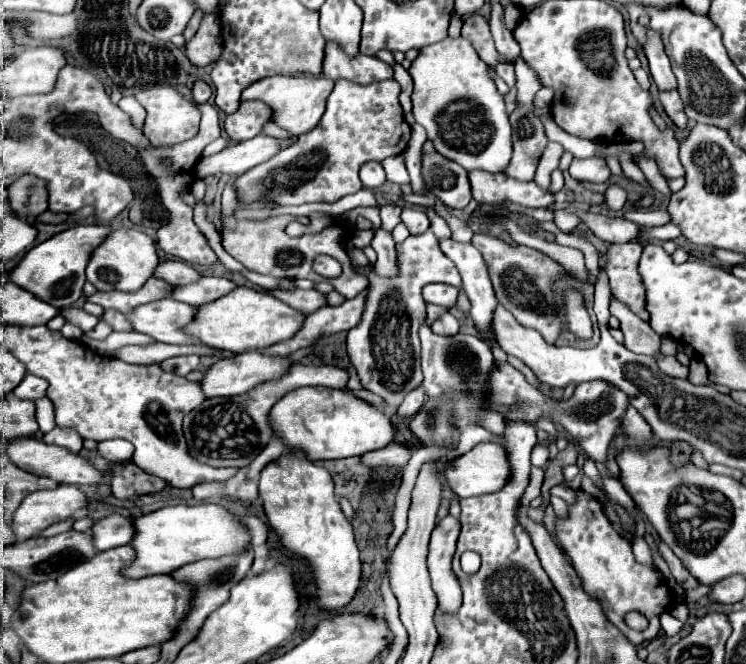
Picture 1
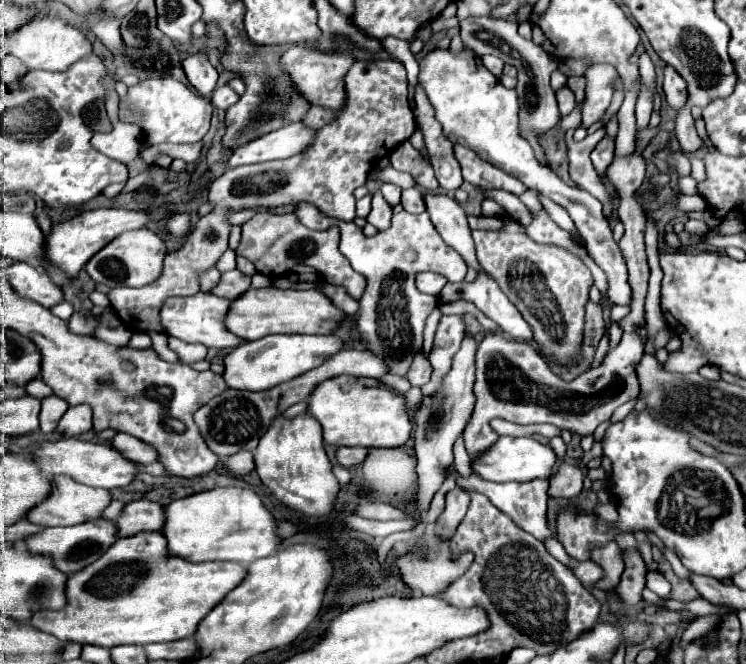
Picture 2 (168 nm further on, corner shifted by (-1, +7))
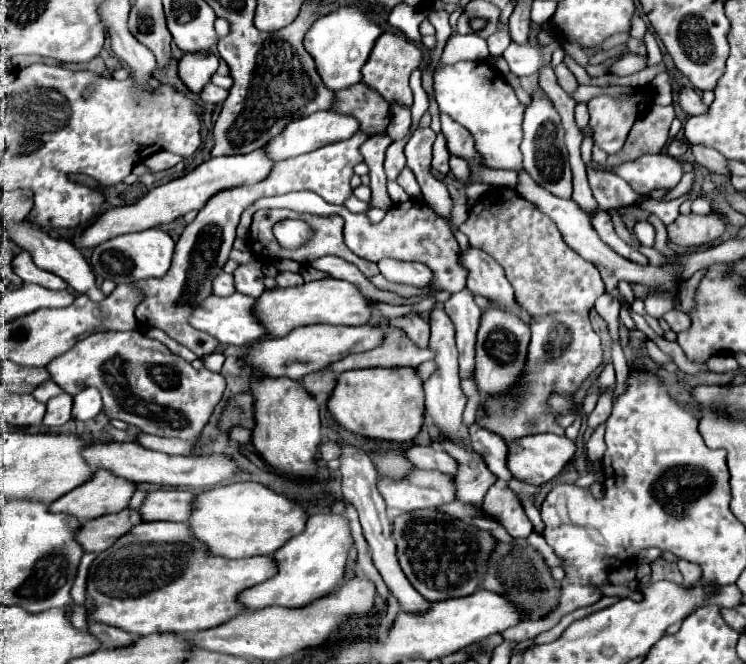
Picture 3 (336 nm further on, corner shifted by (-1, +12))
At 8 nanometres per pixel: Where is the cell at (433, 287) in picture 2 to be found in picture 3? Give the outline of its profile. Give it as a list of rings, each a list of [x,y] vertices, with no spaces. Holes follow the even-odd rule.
[[[382,258],[378,262],[378,268],[386,280],[412,284],[416,288],[426,288],[432,278],[432,272],[428,272],[424,264],[416,264],[416,262],[400,262],[392,258]]]

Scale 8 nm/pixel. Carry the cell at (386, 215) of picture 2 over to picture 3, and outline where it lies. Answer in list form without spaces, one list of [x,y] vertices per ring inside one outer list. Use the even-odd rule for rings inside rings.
[[[374,134],[362,146],[360,154],[370,168],[370,188],[372,188],[372,206],[390,208],[392,200],[386,192],[386,174],[384,174],[384,152],[392,144],[388,134]]]

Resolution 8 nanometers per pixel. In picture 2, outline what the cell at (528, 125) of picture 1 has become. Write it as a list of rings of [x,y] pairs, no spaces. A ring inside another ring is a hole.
[[[468,17],[460,21],[460,35],[466,47],[470,47],[478,55],[496,55],[504,59],[510,65],[518,67],[518,101],[520,101],[520,133],[534,133],[538,139],[542,139],[556,123],[560,121],[558,105],[554,91],[550,87],[550,73],[558,69],[558,63],[554,57],[548,57],[538,45],[532,45],[532,41],[522,39],[516,31],[516,25],[504,19],[490,19],[490,17]]]

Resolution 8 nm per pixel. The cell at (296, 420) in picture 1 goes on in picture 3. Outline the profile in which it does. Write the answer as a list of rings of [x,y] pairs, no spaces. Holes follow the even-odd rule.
[[[368,368],[338,376],[328,410],[340,426],[368,438],[410,442],[424,424],[424,390],[416,368]]]

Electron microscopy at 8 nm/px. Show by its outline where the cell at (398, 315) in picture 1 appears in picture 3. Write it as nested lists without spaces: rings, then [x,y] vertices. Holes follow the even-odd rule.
[[[288,192],[282,196],[270,196],[270,198],[260,198],[256,200],[256,204],[252,204],[250,208],[244,210],[242,220],[238,224],[238,238],[246,238],[246,230],[250,228],[250,220],[252,214],[260,208],[290,208],[296,212],[312,212],[318,216],[330,216],[330,214],[338,214],[344,218],[344,242],[346,246],[360,258],[366,258],[370,262],[382,260],[382,258],[396,258],[396,260],[404,260],[404,262],[420,262],[420,264],[428,264],[432,270],[432,282],[430,288],[436,290],[446,290],[446,292],[460,292],[466,286],[466,268],[462,268],[458,264],[458,256],[460,256],[460,246],[448,226],[448,222],[438,216],[428,204],[424,202],[402,202],[402,204],[394,204],[382,222],[372,224],[366,216],[366,212],[350,212],[346,206],[334,206],[328,204],[326,200],[322,200],[320,196],[312,194],[312,192]]]

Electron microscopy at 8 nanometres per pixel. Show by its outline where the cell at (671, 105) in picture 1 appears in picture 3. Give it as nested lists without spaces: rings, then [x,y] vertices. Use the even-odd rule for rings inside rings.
[[[692,146],[692,154],[694,154],[694,160],[700,166],[704,166],[706,170],[710,170],[710,172],[714,172],[718,176],[730,176],[728,162],[720,152],[704,148],[704,146]]]

